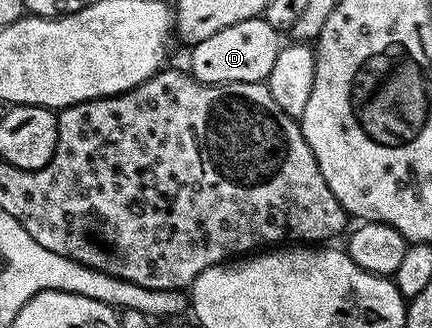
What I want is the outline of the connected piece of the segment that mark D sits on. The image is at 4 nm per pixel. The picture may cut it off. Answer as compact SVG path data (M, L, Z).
M264 18L235 22L235 26L227 26L227 30L219 30L219 34L211 34L211 38L203 38L203 42L192 45L193 57L188 67L191 75L204 84L260 84L268 81L271 66L275 66L281 47L282 33L276 32Z

